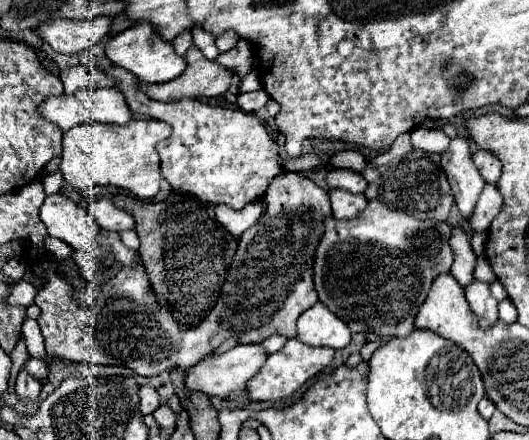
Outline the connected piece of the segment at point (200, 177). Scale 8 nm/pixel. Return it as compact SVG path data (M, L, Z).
M113 66L107 74L119 80L117 90L123 92L133 112L171 124L173 132L157 144L157 152L161 158L161 174L173 190L189 192L207 204L227 204L233 210L241 210L245 204L261 200L271 180L283 172L279 146L255 114L211 106L191 98L157 102L137 88L139 80L131 72Z

